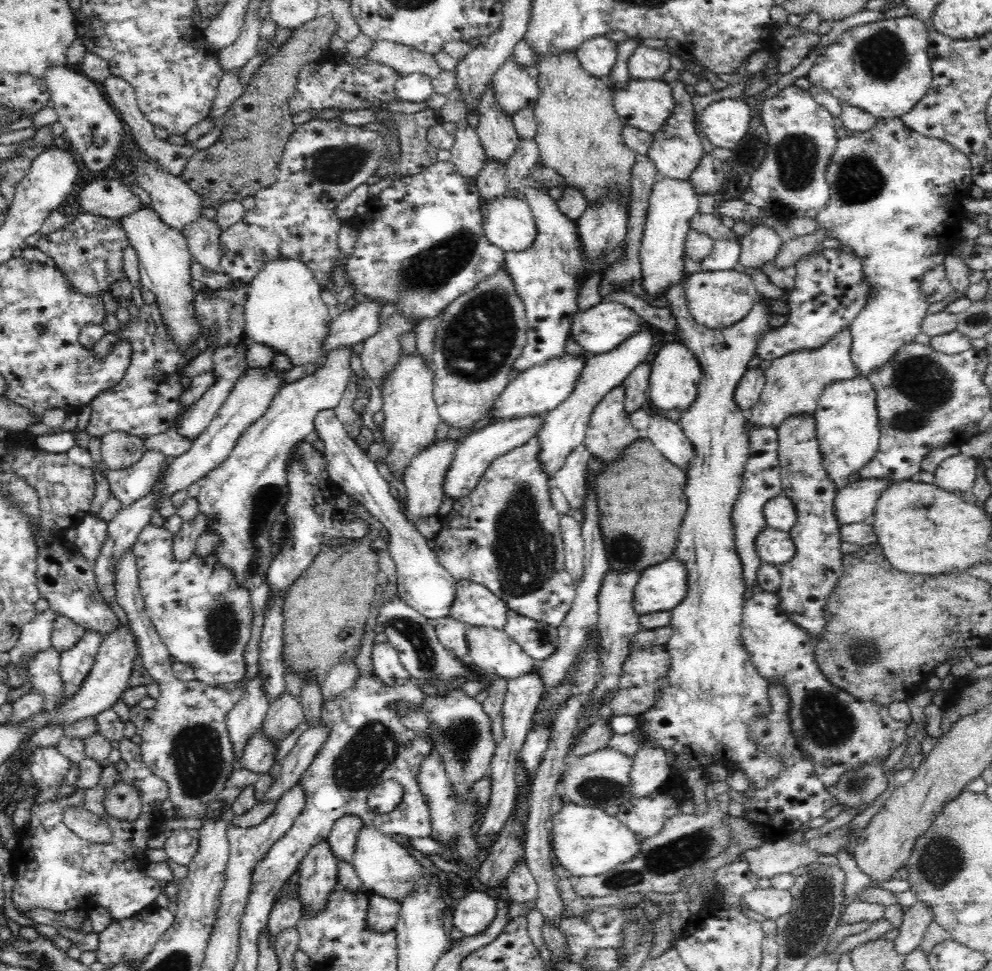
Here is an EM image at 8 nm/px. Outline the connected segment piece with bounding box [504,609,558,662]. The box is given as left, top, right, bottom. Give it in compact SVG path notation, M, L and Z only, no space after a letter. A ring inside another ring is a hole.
M508 609L504 631L536 662L548 658L558 644L558 630L541 621L534 621Z

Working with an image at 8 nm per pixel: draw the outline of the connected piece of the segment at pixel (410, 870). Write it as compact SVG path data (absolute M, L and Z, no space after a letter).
M368 825L359 830L351 863L368 893L400 902L410 891L420 889L427 881L428 870L404 846L391 836L384 835L380 829Z

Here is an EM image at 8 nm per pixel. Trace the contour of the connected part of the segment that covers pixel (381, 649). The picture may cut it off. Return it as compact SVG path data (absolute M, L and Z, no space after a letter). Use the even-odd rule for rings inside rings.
M381 639L380 642L375 643L371 658L374 675L380 678L384 685L400 685L411 677L404 669L404 665L400 664L398 649L390 641Z

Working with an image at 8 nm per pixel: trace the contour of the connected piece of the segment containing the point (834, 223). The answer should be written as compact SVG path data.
M901 117L878 119L865 131L853 131L838 140L827 166L830 198L815 219L818 229L827 230L828 237L838 238L840 243L850 246L862 261L861 274L871 295L851 322L850 358L858 369L858 376L867 378L872 369L886 364L900 346L911 343L921 332L920 325L929 305L922 295L923 277L928 270L942 264L959 244L961 222L968 216L963 200L970 193L973 178L966 154L948 142L917 134L904 125Z

